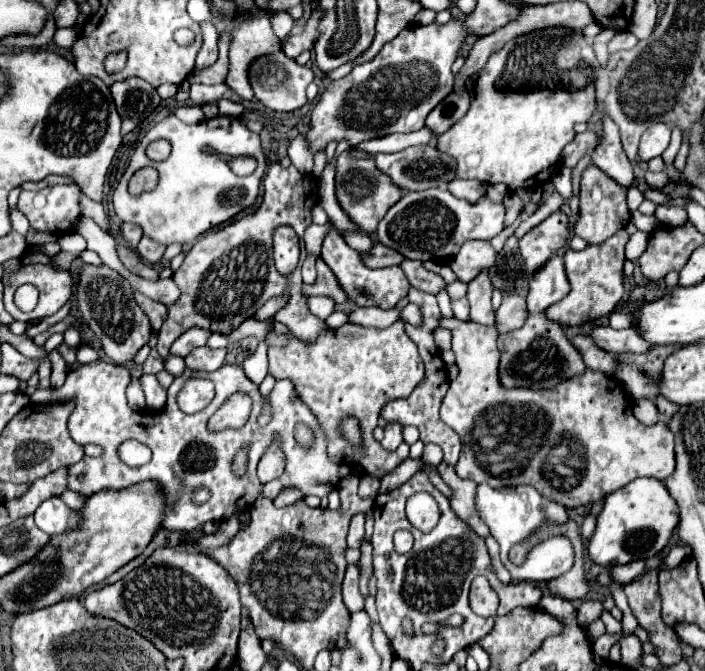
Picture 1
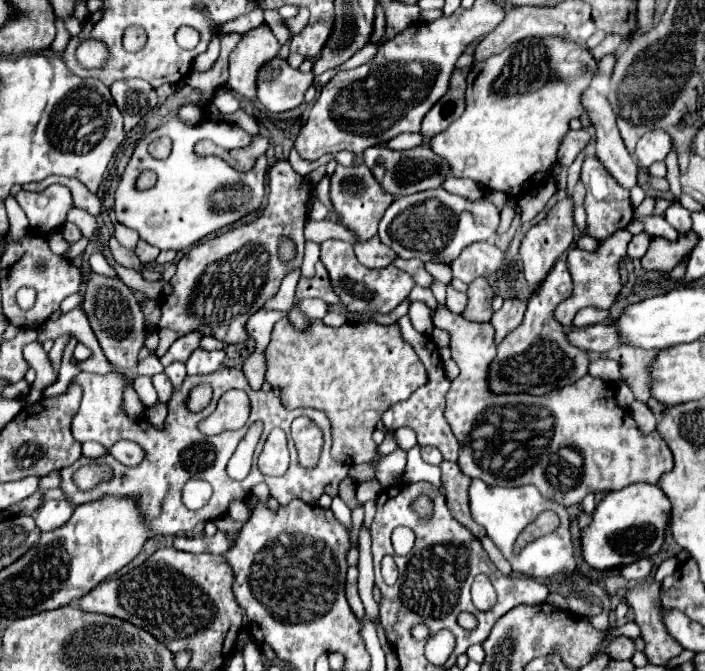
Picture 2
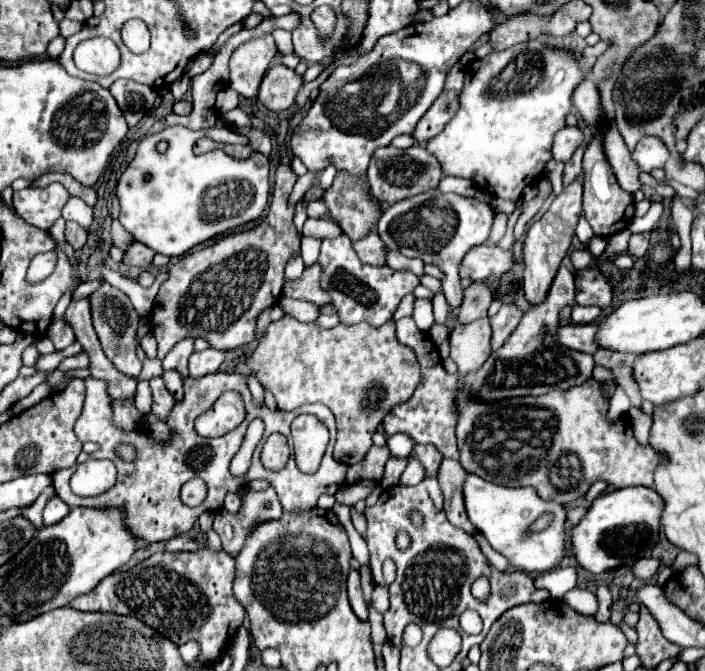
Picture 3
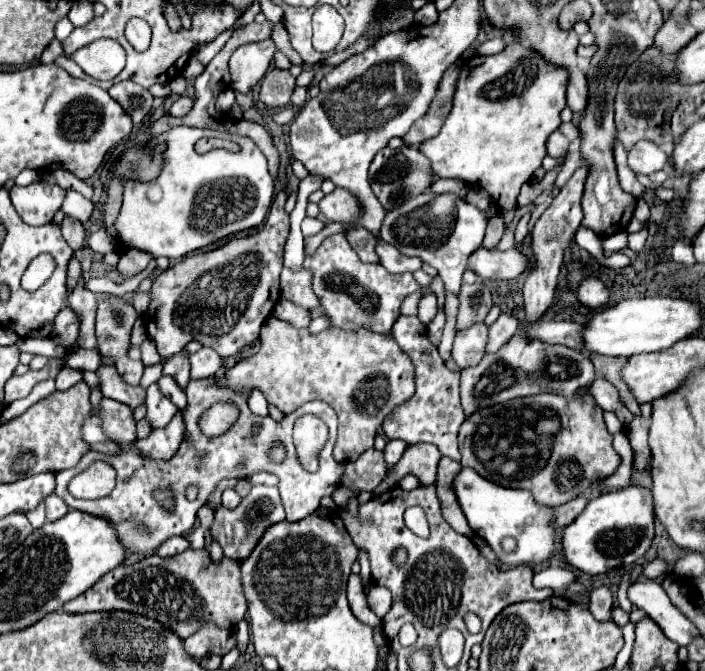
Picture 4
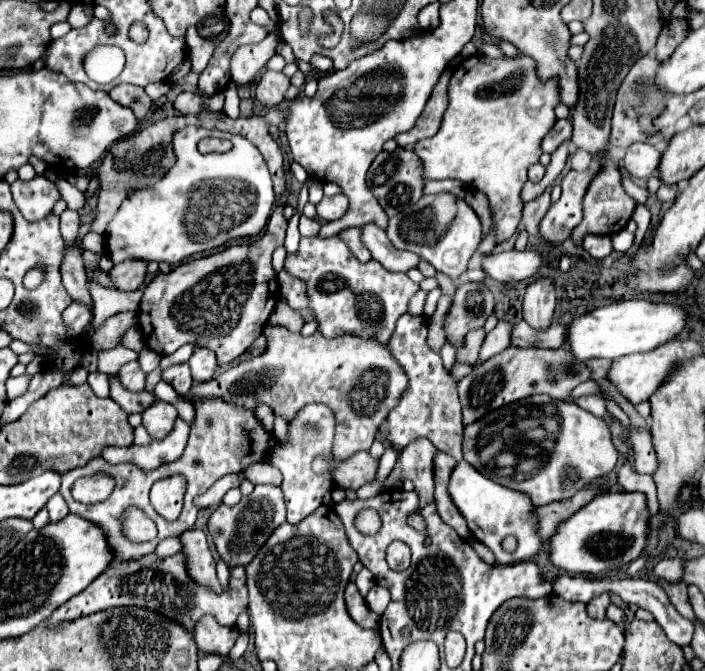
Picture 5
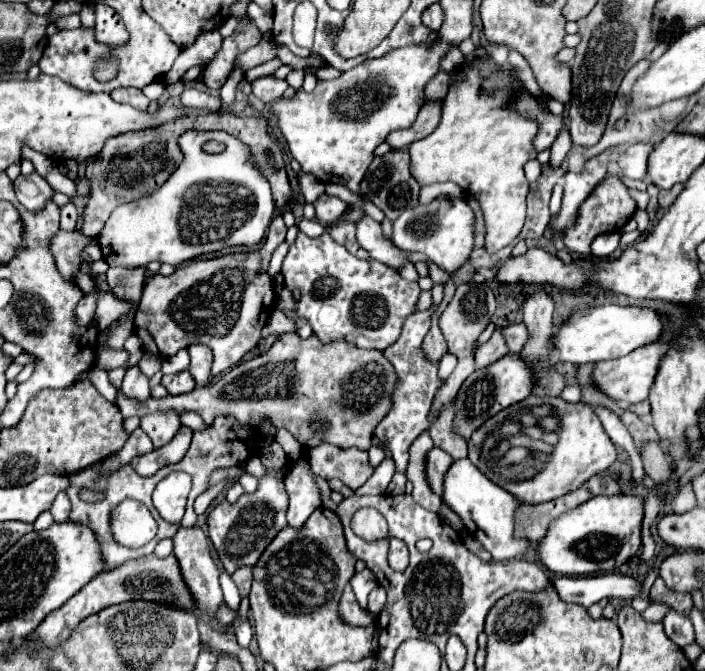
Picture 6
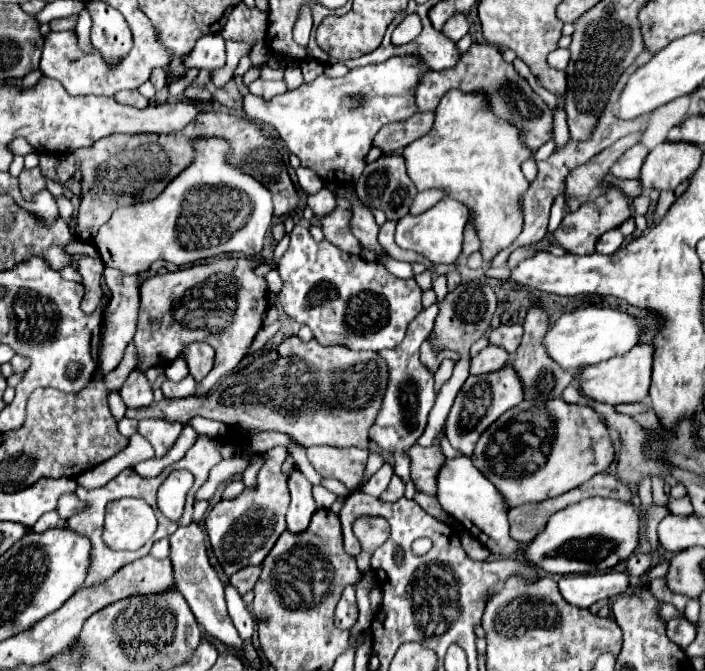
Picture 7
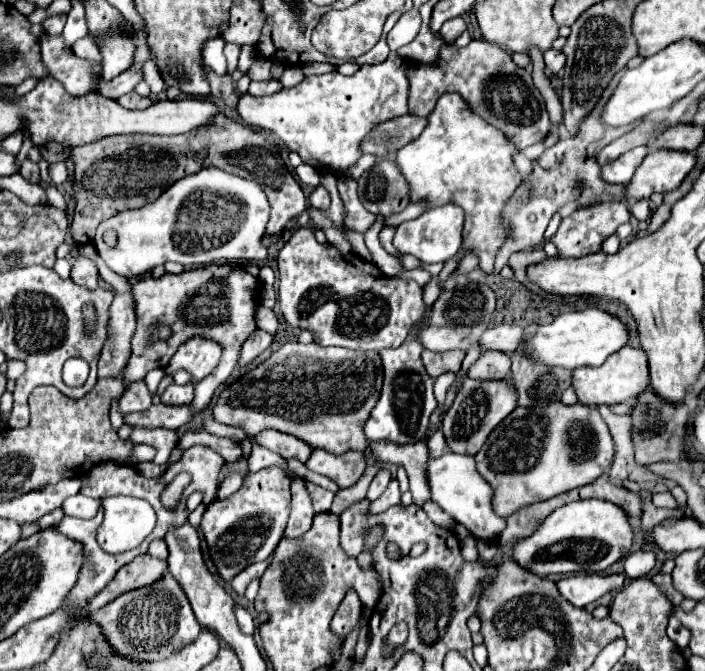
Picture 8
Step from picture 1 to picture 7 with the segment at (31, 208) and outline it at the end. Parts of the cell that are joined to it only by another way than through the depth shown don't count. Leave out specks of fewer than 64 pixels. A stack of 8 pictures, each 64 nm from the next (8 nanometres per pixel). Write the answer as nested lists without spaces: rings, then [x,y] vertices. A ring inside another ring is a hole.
[[[32,168],[32,170],[22,170],[20,172],[20,188],[24,192],[26,198],[32,198],[38,190],[44,190],[44,176],[40,172],[40,168]]]

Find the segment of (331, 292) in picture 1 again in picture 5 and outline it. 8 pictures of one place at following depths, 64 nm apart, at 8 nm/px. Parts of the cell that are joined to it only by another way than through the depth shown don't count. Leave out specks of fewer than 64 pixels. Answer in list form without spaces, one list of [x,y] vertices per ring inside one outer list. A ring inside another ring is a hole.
[[[280,272],[278,284],[280,284],[280,294],[288,300],[290,308],[304,310],[308,306],[308,298],[304,294],[304,284],[300,284],[300,280],[288,276],[288,272]]]

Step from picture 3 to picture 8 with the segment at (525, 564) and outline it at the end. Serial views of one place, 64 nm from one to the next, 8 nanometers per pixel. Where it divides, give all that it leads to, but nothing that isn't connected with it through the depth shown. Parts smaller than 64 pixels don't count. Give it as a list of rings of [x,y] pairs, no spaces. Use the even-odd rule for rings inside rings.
[[[444,452],[440,458],[430,458],[426,478],[430,486],[430,500],[450,514],[458,524],[464,524],[474,538],[492,540],[504,530],[506,520],[492,512],[492,488],[482,476],[478,476],[472,456]]]

